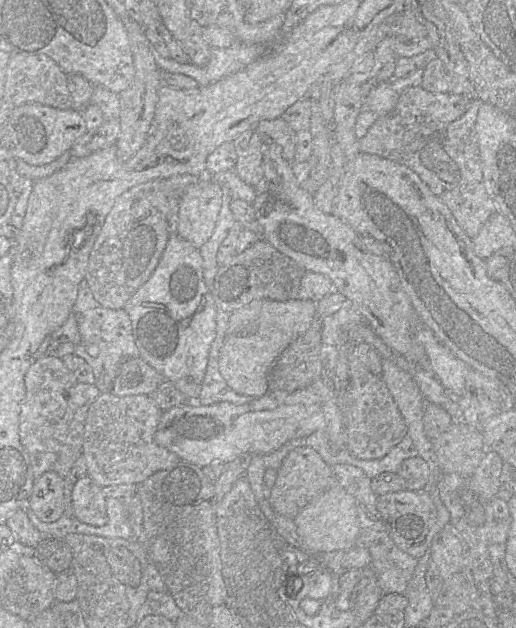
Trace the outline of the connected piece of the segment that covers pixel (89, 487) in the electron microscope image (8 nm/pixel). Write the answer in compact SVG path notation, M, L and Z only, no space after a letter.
M89 475L74 485L72 508L78 521L97 527L105 525L108 522L106 502L102 488Z

